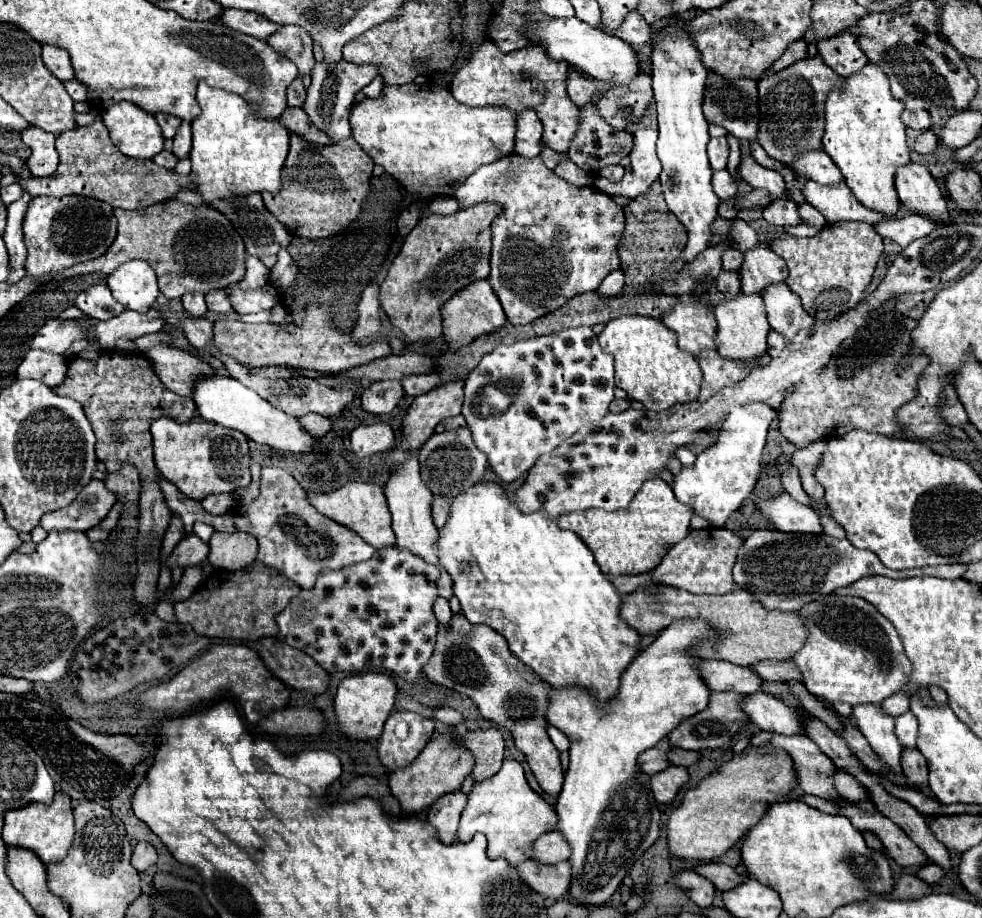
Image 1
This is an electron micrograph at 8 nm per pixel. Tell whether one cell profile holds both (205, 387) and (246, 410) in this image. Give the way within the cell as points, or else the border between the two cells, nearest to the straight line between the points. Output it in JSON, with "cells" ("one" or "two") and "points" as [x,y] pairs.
{"cells":"one","points":[[224,403]]}

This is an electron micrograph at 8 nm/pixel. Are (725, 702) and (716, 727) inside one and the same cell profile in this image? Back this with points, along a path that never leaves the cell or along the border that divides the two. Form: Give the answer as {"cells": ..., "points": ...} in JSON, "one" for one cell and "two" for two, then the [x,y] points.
{"cells":"one","points":[[726,718]]}

